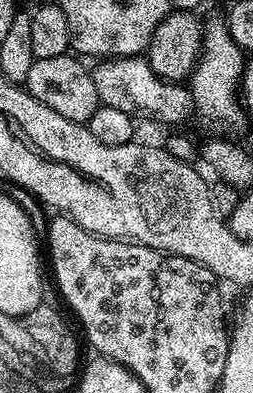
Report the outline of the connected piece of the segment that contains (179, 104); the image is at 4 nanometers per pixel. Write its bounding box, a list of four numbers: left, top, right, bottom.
[91,57,194,128]

